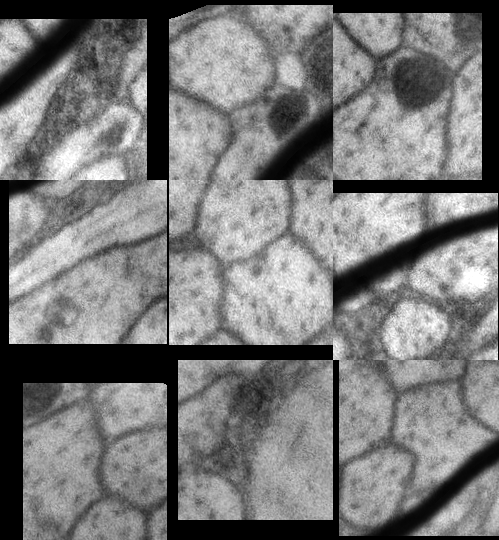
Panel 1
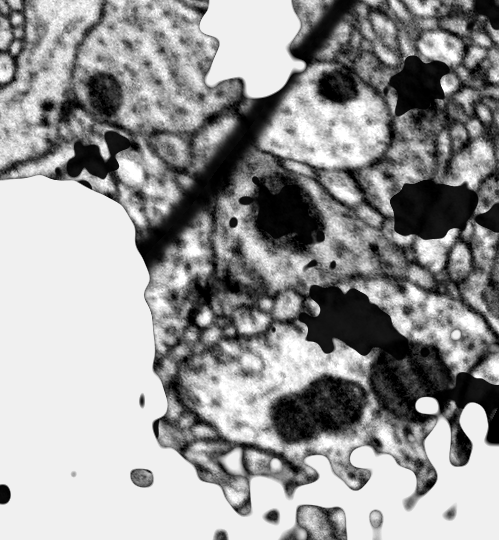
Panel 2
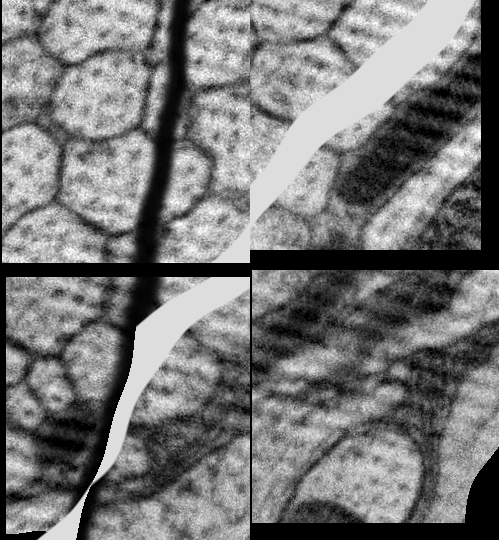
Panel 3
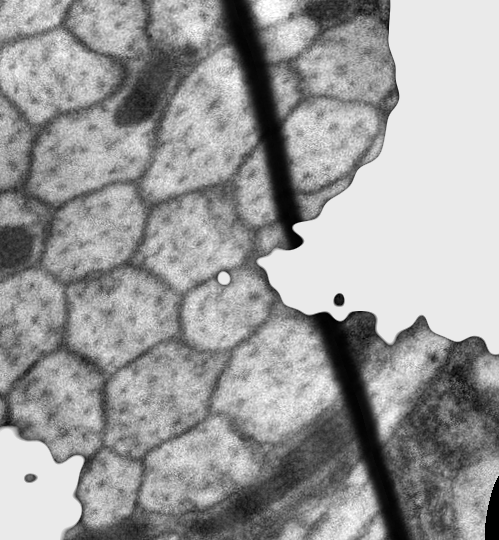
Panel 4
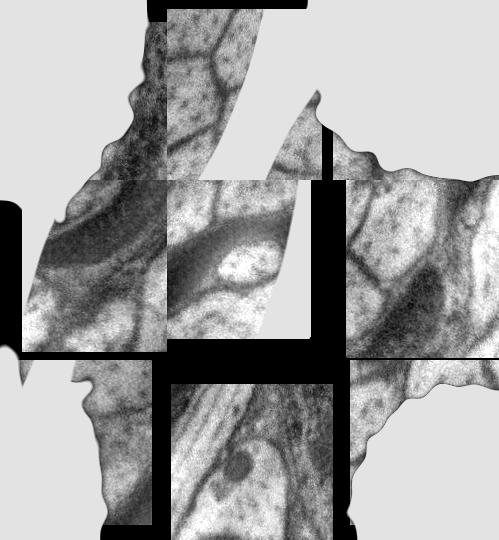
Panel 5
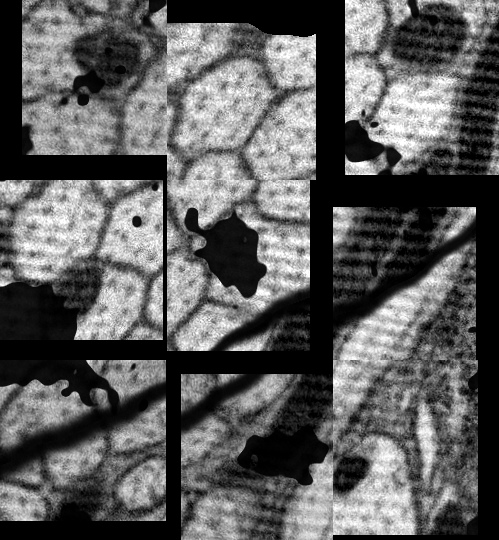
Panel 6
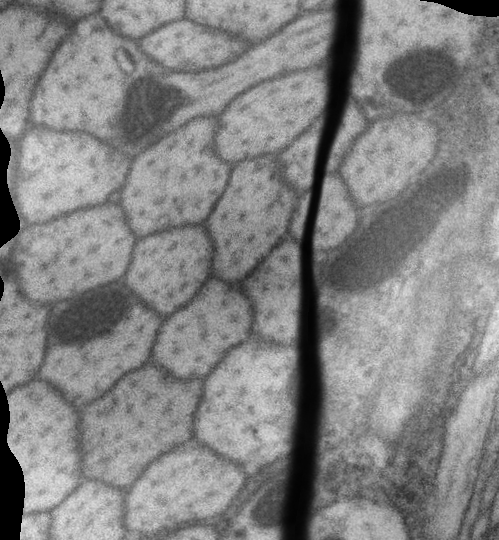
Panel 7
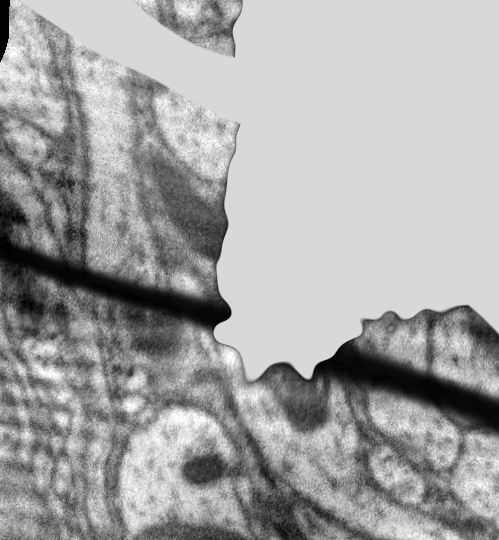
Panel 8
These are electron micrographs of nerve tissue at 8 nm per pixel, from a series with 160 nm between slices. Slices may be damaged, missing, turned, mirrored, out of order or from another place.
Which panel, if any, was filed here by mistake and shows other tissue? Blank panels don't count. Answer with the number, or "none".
2

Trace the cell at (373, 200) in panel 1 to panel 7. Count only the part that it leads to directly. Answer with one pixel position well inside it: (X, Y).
(27, 453)

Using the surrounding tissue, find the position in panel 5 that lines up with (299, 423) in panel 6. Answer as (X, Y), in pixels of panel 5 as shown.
(148, 198)

